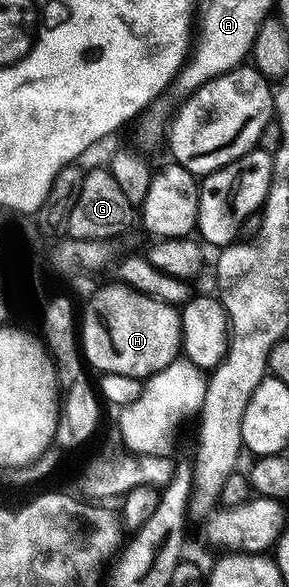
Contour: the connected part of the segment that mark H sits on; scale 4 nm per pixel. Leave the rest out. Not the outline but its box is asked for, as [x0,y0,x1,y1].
[80,282,183,380]

